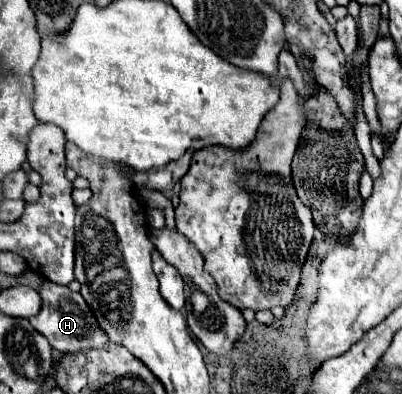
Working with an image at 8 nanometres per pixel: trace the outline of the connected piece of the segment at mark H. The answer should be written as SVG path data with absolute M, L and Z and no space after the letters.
M43 281L41 287L37 287L37 293L41 295L41 311L29 319L31 325L51 343L53 349L61 353L77 353L83 349L93 349L99 345L107 345L107 337L103 337L103 331L99 329L95 315L83 301L81 293L73 293L65 285L57 285L53 281Z

